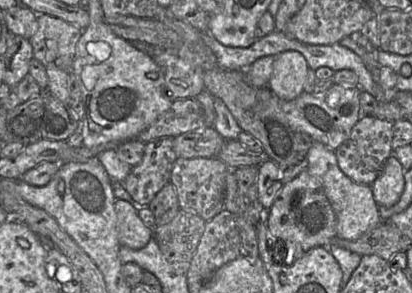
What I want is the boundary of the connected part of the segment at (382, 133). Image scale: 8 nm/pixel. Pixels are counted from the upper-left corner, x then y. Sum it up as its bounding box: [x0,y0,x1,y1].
[335,115,393,186]

